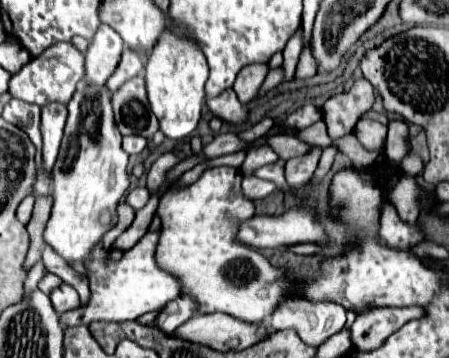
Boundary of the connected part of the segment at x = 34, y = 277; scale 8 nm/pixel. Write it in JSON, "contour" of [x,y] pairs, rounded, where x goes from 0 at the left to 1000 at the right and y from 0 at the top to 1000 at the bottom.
{"contour":[[[85,732],[85,737],[62,760],[58,788],[53,788],[53,827],[58,827],[58,832],[67,827],[67,816],[76,816],[76,804],[85,804],[85,788],[89,788],[89,777],[94,777],[98,765],[102,765],[102,749],[98,749],[94,732]]]}

